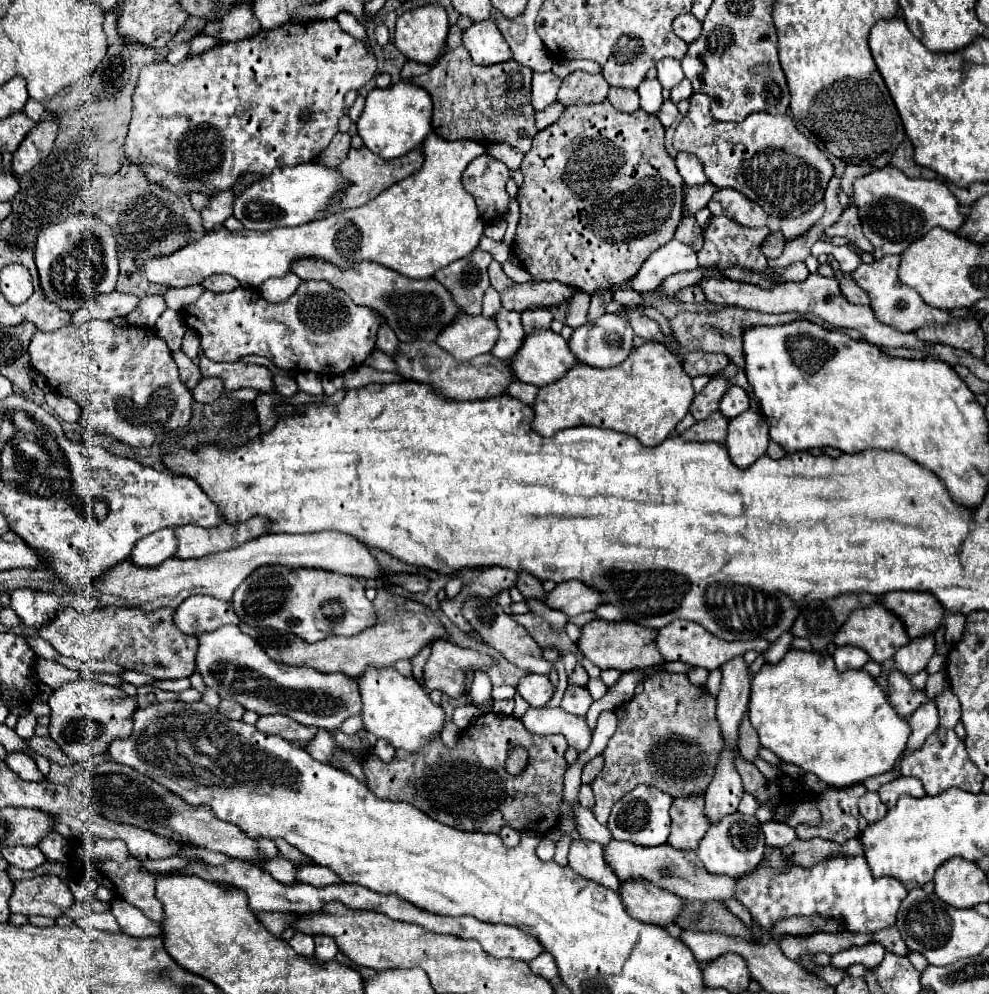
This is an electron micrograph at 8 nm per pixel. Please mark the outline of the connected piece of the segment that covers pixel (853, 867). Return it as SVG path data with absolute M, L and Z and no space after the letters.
M832 857L816 867L792 867L786 875L768 877L768 873L750 873L740 881L736 899L750 911L766 931L772 923L790 915L826 915L842 921L848 931L864 933L892 927L896 913L908 891L892 877L874 877L864 857Z

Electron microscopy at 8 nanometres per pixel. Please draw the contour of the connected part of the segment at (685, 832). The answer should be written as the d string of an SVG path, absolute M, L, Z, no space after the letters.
M680 797L672 803L672 831L668 841L676 849L696 849L700 837L708 831L708 815L704 811L704 797Z

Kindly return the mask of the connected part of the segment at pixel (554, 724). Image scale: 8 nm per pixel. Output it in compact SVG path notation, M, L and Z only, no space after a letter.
M530 707L524 715L524 727L536 735L560 733L566 737L568 745L578 753L586 751L592 741L592 731L586 717L576 717L558 709L534 709Z

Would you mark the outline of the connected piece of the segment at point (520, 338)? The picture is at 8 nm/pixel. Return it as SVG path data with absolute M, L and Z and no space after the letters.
M502 309L496 315L496 323L500 325L500 337L498 337L496 347L492 349L492 355L498 357L500 361L508 363L508 361L512 361L512 357L522 347L522 343L526 339L526 331L522 327L518 311L506 311L506 309Z

